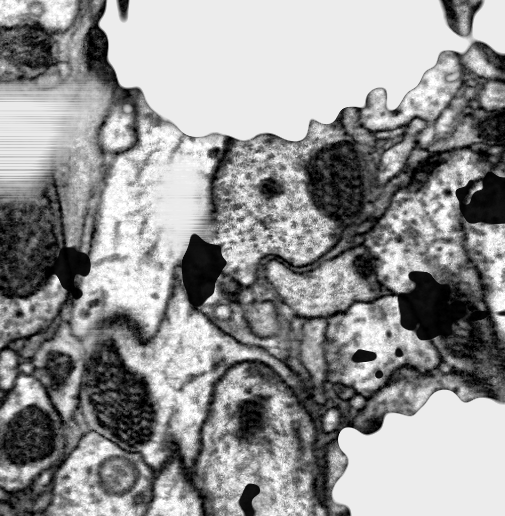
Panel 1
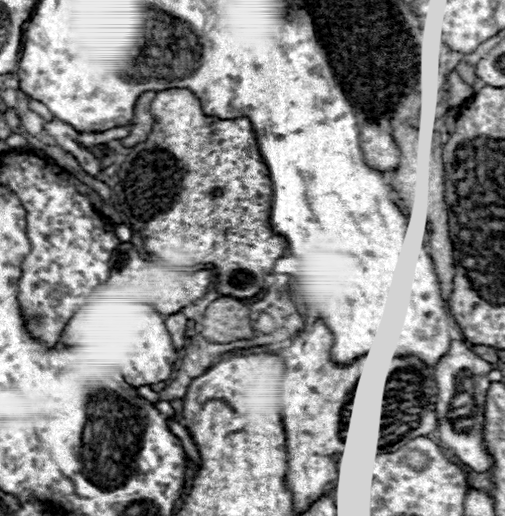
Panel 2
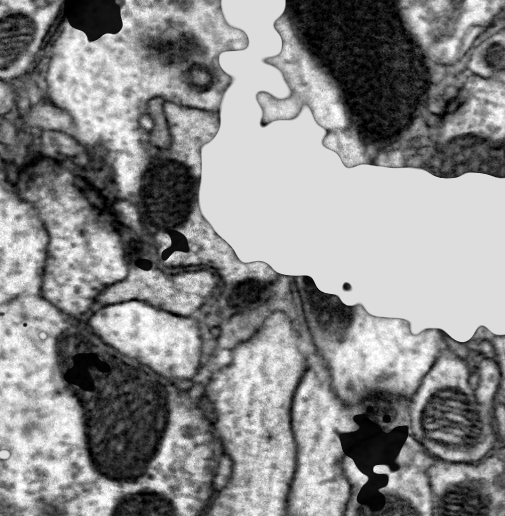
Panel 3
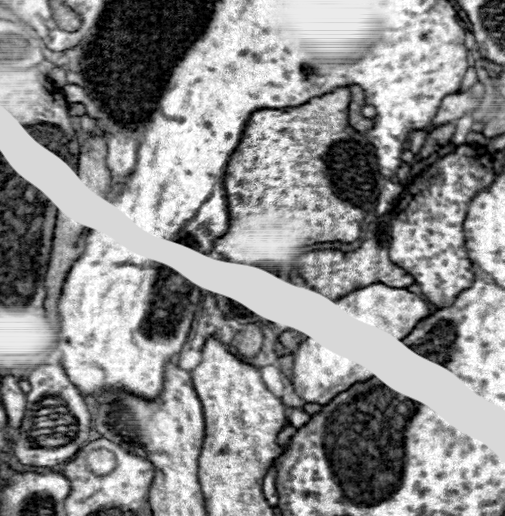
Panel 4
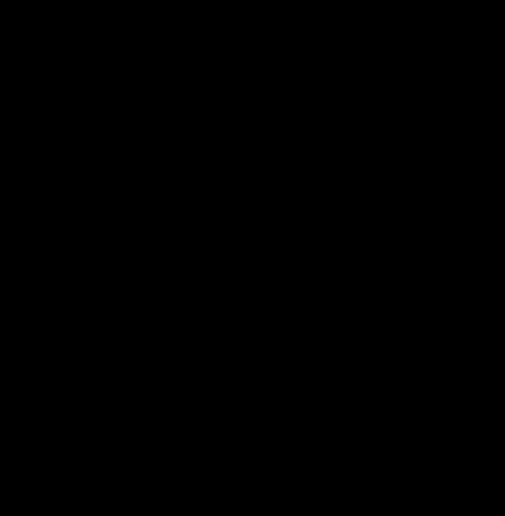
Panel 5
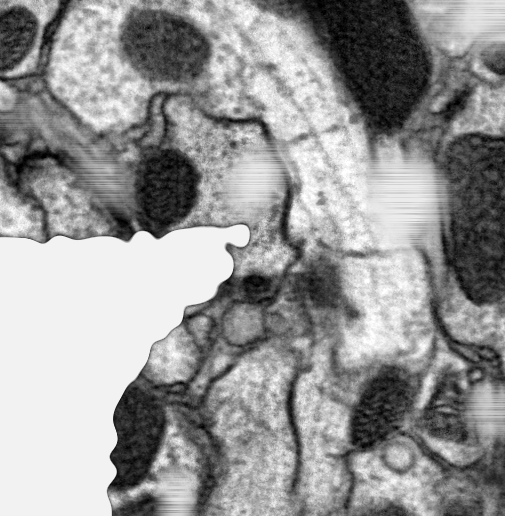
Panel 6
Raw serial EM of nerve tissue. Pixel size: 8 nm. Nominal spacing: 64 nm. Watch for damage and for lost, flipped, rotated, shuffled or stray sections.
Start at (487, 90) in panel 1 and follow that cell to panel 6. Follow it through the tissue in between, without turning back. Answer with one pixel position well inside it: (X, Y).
(0, 94)

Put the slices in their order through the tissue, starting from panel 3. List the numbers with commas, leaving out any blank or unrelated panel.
3, 4, 6, 2, 1

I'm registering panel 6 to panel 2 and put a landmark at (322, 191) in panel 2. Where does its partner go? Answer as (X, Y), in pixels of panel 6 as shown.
(337, 192)

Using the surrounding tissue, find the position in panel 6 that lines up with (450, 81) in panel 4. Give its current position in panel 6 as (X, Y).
(63, 95)

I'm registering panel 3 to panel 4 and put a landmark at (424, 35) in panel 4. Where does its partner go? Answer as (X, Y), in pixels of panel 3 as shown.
(89, 48)

